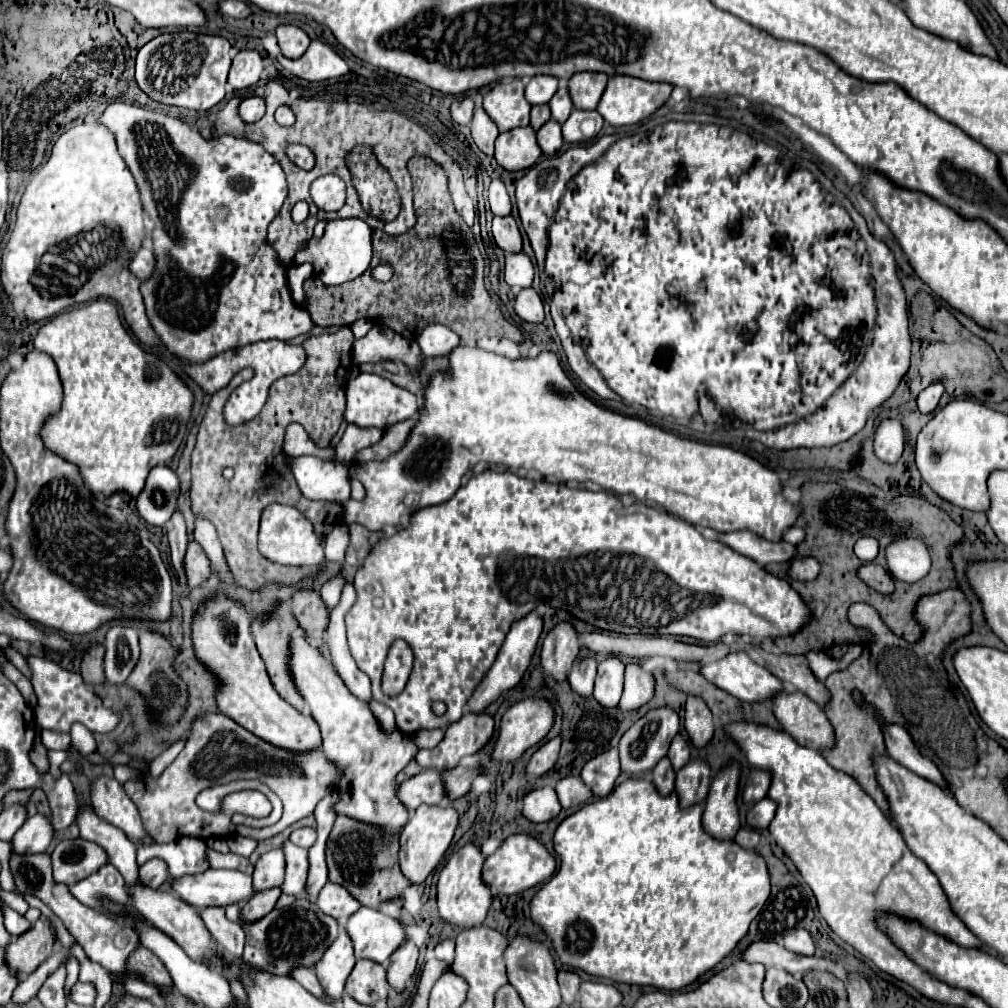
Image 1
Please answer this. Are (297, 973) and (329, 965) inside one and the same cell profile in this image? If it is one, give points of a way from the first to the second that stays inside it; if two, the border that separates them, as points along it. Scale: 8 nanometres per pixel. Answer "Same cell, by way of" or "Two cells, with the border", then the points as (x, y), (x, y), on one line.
Two cells, with the border (313, 967), (318, 982), (320, 983), (321, 991), (323, 991), (324, 998)

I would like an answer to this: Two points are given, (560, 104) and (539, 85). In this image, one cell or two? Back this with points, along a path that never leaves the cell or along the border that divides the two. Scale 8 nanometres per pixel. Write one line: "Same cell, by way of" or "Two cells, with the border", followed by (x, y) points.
Two cells, with the border (548, 105), (548, 102), (550, 102), (550, 100), (554, 97), (554, 94), (558, 91), (559, 79)

